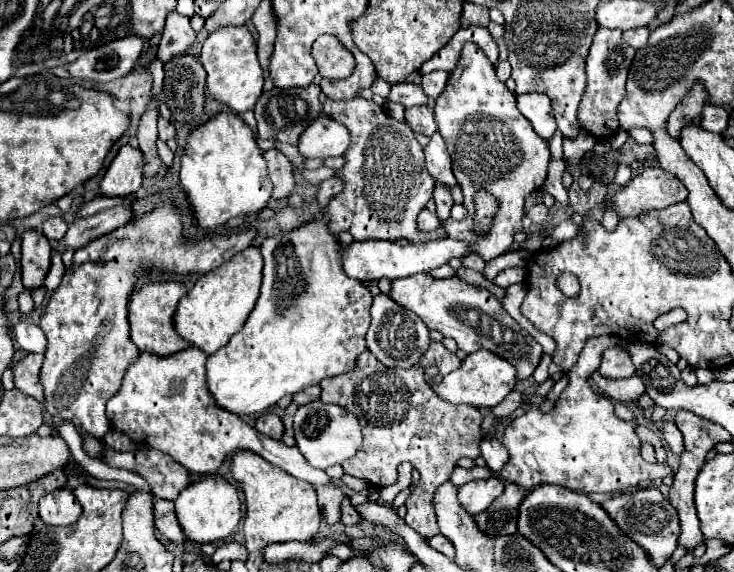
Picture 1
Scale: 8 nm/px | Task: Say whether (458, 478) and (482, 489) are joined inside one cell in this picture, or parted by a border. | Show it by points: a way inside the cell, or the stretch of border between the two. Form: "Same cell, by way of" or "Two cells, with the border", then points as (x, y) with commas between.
Two cells, with the border (459, 488), (460, 486), (464, 486), (466, 482), (471, 482), (472, 480), (484, 480), (491, 478), (494, 475)

